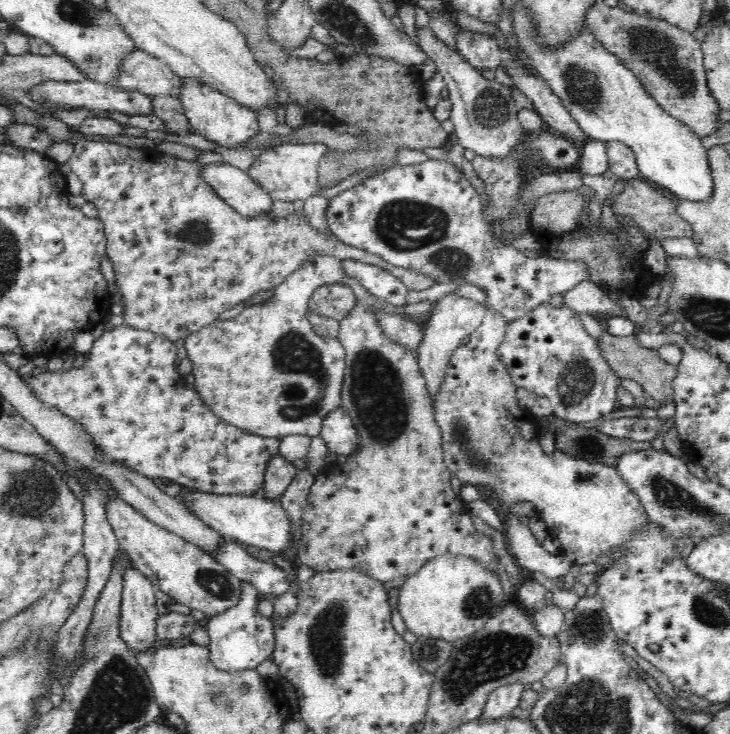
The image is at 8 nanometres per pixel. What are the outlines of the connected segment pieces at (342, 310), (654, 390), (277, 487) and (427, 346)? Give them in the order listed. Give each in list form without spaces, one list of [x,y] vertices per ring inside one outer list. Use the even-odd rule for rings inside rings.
[[[342,283],[326,284],[314,292],[313,298],[309,301],[309,309],[341,321],[350,315],[358,302],[349,286]]]
[[[605,332],[603,337],[597,340],[608,365],[620,380],[629,379],[638,383],[646,395],[654,398],[656,404],[674,404],[673,381],[677,376],[677,368],[667,364],[658,354],[658,349],[646,348],[645,345],[640,344],[636,334],[614,336]]]
[[[276,452],[274,456],[270,456],[264,474],[264,487],[268,491],[268,495],[264,498],[278,502],[284,494],[286,487],[291,484],[296,476],[296,468],[293,462],[290,462],[285,456]]]
[[[452,292],[436,300],[436,306],[424,322],[424,340],[420,345],[417,362],[425,377],[430,398],[434,400],[440,392],[441,384],[446,380],[446,368],[454,351],[462,344],[462,338],[470,336],[482,324],[486,306],[468,297]]]

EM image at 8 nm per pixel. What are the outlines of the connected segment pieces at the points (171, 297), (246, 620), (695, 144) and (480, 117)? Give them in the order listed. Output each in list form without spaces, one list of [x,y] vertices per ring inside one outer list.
[[[78,141],[68,160],[71,171],[83,183],[83,196],[90,201],[106,233],[106,255],[114,265],[115,284],[124,301],[126,325],[164,335],[175,342],[212,324],[218,317],[261,291],[274,290],[300,265],[315,255],[332,255],[378,266],[402,281],[409,291],[424,292],[440,283],[426,274],[386,263],[380,256],[347,246],[313,230],[302,212],[274,218],[243,217],[226,204],[205,179],[196,161],[183,160],[156,150],[136,149],[111,141]]]
[[[241,583],[242,596],[228,611],[210,619],[206,625],[209,634],[209,651],[216,668],[222,670],[255,669],[264,660],[271,659],[275,649],[274,623],[258,610],[258,591],[250,583]]]
[[[520,2],[513,10],[513,21],[521,51],[525,51],[533,68],[561,98],[562,104],[588,138],[626,144],[634,152],[640,178],[677,201],[709,202],[713,196],[714,181],[710,158],[700,138],[663,111],[638,77],[617,56],[604,49],[586,28],[582,36],[566,42],[553,54],[542,51],[535,43],[534,28]]]
[[[430,27],[422,30],[416,28],[416,33],[421,48],[435,63],[436,70],[441,72],[448,86],[449,99],[452,103],[449,119],[453,122],[456,136],[458,136],[456,143],[462,144],[462,148],[472,150],[478,156],[507,159],[513,147],[526,133],[517,117],[520,108],[510,97],[512,88],[476,70],[462,58],[458,50],[438,40]]]

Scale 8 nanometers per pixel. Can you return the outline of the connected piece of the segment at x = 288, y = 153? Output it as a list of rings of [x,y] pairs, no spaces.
[[[321,142],[314,144],[280,144],[266,148],[251,164],[247,173],[256,180],[274,200],[305,201],[309,196],[318,195],[322,188],[318,184],[320,159],[329,148]]]

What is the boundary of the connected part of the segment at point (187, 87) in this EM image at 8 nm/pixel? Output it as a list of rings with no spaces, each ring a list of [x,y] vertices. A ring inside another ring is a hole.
[[[183,79],[183,89],[179,99],[194,132],[216,146],[240,150],[247,147],[245,144],[261,131],[258,115],[254,111],[226,98],[226,95],[218,91],[210,90],[210,87],[198,86],[192,79]]]

